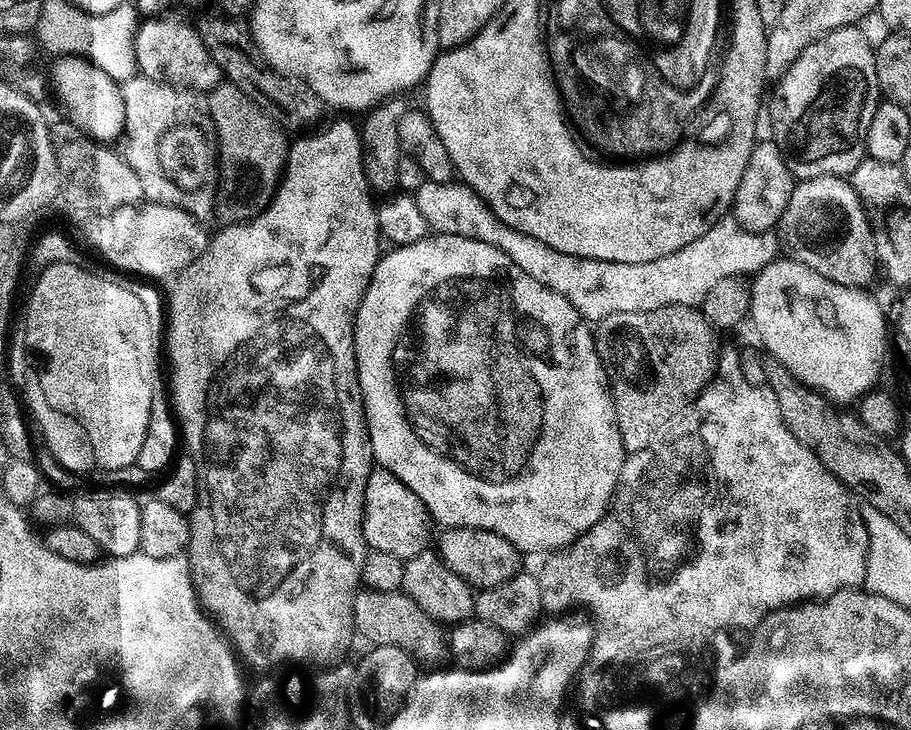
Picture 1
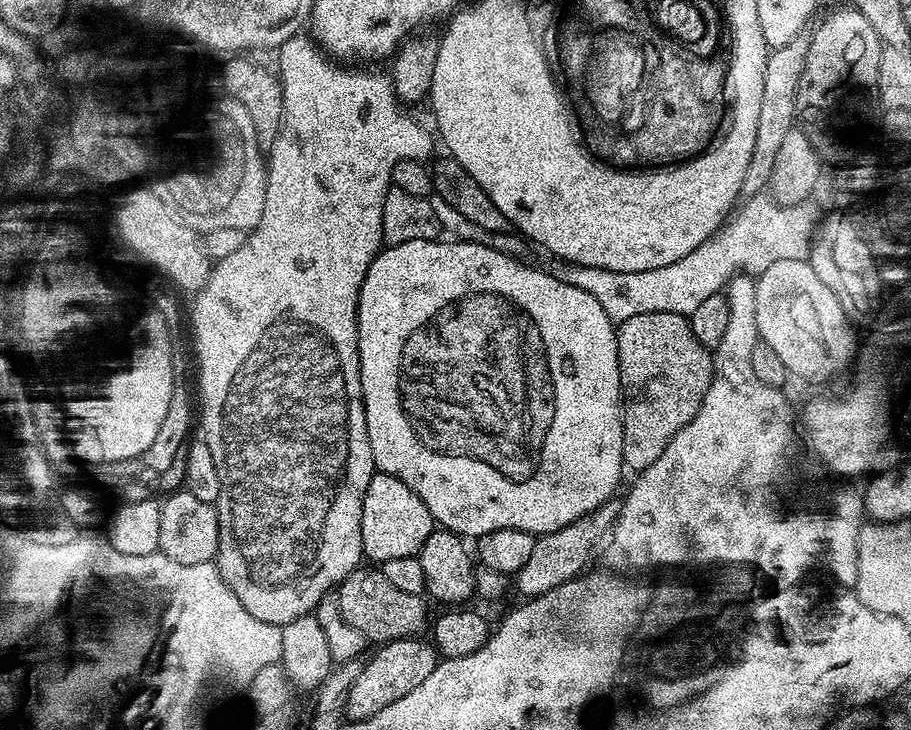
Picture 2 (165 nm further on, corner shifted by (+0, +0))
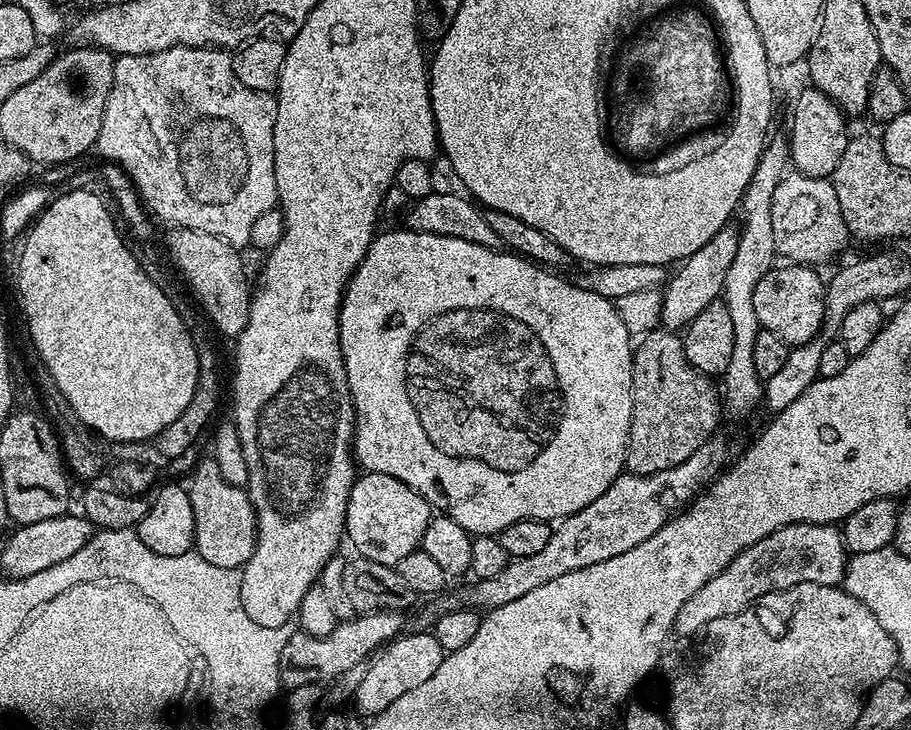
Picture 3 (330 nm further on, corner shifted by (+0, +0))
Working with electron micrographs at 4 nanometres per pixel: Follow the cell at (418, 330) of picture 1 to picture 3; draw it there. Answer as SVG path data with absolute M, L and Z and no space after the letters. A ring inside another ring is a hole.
M384 232L372 241L368 248L368 253L364 255L364 260L356 267L348 287L344 290L344 301L340 303L340 349L344 355L344 365L348 375L348 385L350 394L354 402L356 411L356 435L354 437L354 460L361 469L378 474L390 474L390 478L398 478L398 482L406 482L418 494L422 494L428 499L433 509L439 510L443 515L454 518L458 526L462 526L473 537L496 536L506 526L510 526L519 520L546 520L549 522L559 522L565 516L574 514L594 498L598 498L614 482L614 478L625 471L626 457L628 454L628 431L632 421L632 354L634 351L633 337L629 336L626 326L622 326L622 318L616 312L616 305L611 300L602 298L590 290L581 288L579 283L563 280L560 274L549 270L531 260L525 260L522 256L517 256L508 250L497 250L478 246L474 242L462 242L462 238L446 238L442 234L426 234L425 232Z

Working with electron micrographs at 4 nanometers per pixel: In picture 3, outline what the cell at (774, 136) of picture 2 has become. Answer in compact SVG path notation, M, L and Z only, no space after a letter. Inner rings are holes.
M725 226L722 230L718 230L718 234L714 234L714 238L710 238L710 242L706 242L706 246L702 246L702 250L698 250L683 261L675 269L677 272L671 273L660 302L660 324L665 329L687 328L690 322L694 322L694 318L698 318L698 314L702 314L702 310L706 310L706 306L710 306L710 302L717 300L723 293L726 270L730 270L730 262L734 262L739 237L739 227Z

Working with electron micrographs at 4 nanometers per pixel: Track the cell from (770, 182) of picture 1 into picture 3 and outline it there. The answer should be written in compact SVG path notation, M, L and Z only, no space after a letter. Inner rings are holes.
M805 86L792 108L792 132L787 133L788 149L792 155L791 167L807 176L831 177L850 139L850 131L844 125L844 120L845 113L829 96L817 88Z

